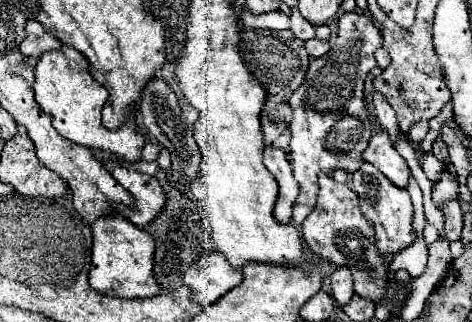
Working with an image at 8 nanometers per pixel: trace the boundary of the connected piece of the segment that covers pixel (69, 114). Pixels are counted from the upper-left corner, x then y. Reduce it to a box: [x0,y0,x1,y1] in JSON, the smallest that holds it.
[34,45,146,163]

